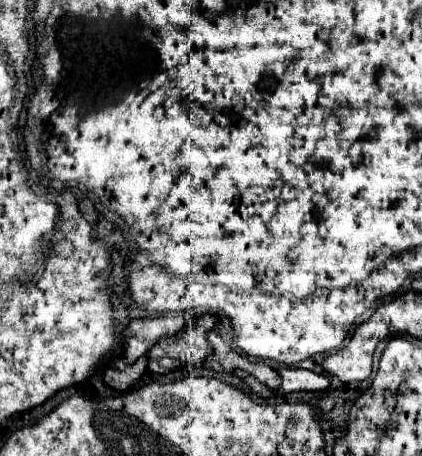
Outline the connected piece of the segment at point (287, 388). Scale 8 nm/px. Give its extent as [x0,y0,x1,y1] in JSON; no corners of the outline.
[277,367,331,395]

